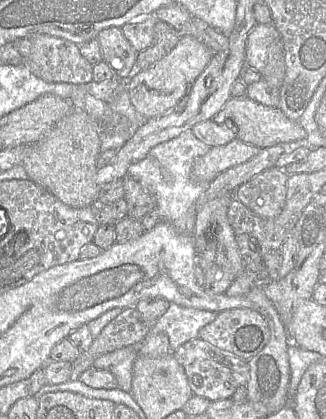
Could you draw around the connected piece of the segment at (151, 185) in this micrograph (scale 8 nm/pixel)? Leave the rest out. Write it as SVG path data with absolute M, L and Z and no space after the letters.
M192 130L183 132L166 142L152 148L140 161L133 163L127 176L138 181L156 199L156 210L163 220L173 225L180 233L194 236L197 199L210 183L197 183L191 180L193 163L197 157L205 155L211 146L195 137Z

